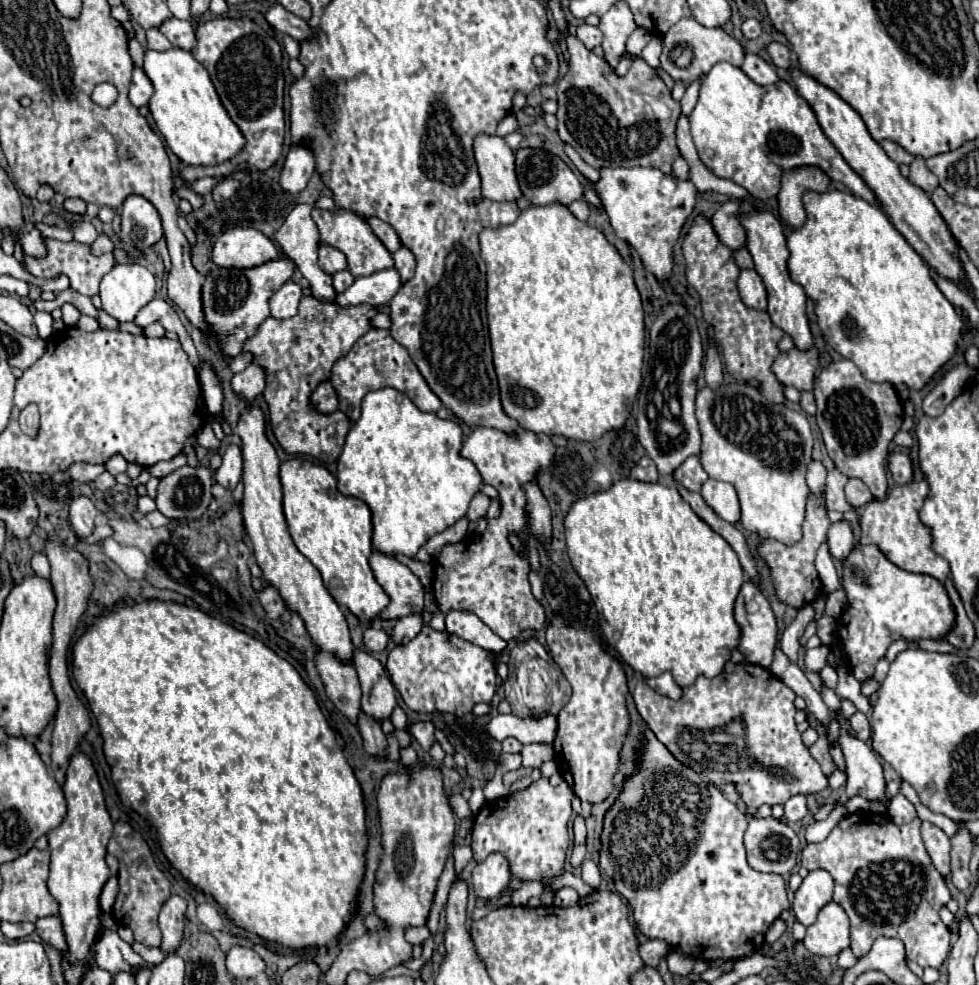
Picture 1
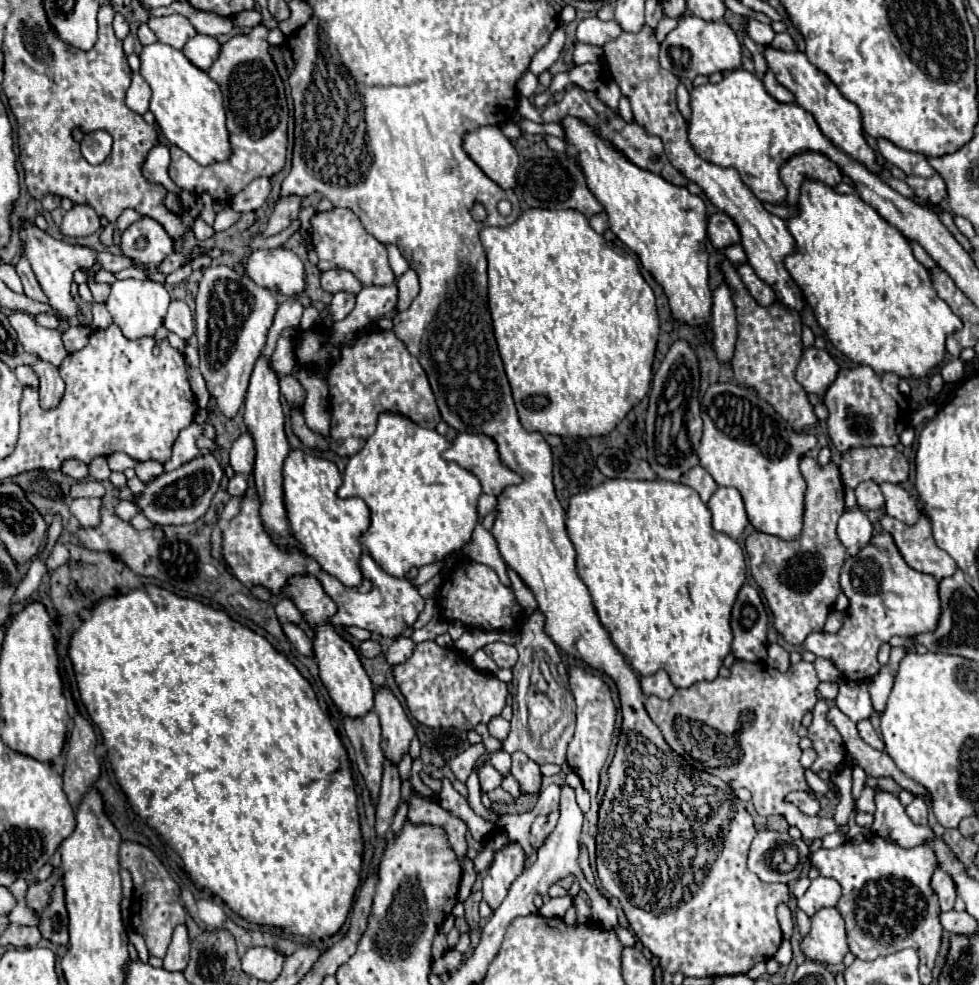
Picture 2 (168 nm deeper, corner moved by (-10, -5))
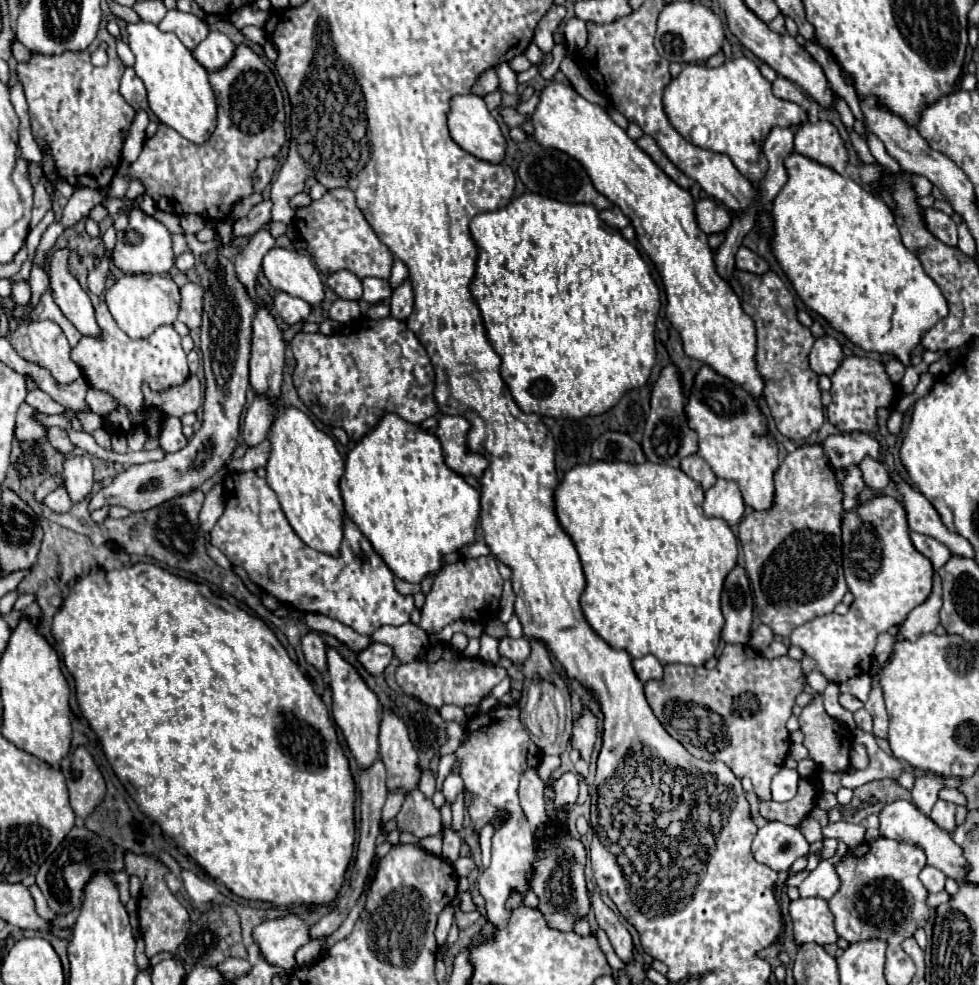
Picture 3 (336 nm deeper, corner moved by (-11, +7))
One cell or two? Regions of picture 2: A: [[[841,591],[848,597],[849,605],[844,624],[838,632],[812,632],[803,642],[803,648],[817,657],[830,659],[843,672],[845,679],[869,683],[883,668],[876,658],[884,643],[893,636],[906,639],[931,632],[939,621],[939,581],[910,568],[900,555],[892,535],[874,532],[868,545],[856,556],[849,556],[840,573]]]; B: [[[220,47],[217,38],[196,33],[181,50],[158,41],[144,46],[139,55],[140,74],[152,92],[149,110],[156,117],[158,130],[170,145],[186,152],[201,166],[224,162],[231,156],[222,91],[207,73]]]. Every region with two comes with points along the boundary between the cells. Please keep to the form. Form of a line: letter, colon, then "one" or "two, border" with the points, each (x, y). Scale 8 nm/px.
A: one
B: two, border (181, 50), (194, 64), (206, 72)

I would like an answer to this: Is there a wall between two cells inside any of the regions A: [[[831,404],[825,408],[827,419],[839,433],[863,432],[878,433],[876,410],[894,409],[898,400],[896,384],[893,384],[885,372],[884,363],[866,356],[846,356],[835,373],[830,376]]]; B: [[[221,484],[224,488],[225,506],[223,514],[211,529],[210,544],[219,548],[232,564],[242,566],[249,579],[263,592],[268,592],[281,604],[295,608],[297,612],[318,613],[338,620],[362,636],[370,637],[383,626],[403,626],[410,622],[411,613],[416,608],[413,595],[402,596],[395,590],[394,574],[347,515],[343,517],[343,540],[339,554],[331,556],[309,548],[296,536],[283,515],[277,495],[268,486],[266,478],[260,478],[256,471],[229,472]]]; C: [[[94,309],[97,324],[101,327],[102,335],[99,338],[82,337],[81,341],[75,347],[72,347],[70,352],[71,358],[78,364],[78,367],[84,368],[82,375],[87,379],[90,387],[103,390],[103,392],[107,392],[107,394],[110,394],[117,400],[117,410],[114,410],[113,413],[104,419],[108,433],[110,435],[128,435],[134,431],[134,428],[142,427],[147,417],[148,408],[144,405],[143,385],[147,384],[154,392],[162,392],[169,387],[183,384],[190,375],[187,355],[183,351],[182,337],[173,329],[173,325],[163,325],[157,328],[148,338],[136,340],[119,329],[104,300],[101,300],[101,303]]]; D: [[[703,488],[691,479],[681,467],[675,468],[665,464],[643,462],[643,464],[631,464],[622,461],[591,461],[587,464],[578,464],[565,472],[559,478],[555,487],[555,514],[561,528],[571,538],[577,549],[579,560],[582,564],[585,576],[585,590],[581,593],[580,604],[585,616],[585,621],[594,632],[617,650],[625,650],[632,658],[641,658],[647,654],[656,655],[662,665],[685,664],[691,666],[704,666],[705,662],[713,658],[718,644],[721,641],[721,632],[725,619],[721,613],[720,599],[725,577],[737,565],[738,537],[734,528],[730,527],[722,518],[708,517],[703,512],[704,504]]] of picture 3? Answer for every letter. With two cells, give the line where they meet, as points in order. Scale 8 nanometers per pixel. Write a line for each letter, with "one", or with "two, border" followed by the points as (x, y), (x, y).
A: one
B: one
C: one
D: one

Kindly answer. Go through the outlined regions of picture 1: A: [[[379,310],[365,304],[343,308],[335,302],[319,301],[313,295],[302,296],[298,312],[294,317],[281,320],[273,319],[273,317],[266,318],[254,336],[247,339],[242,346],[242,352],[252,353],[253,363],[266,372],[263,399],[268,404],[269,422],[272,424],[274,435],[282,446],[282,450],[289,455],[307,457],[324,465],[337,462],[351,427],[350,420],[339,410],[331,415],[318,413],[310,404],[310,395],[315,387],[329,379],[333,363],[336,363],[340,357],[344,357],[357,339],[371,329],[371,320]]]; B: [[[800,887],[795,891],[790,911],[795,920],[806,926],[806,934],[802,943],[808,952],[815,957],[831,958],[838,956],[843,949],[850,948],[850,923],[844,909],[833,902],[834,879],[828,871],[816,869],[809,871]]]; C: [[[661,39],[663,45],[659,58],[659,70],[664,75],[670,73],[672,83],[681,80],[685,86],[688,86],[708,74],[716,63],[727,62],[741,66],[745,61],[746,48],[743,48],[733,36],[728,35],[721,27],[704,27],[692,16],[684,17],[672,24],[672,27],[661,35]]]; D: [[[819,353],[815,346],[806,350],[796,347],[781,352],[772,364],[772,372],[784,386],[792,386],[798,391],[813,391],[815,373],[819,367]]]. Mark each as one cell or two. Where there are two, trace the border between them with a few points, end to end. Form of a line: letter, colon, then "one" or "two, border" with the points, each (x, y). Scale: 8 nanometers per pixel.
A: one
B: two, border (832, 901), (827, 902), (816, 913), (815, 919), (807, 927)
C: one
D: one

